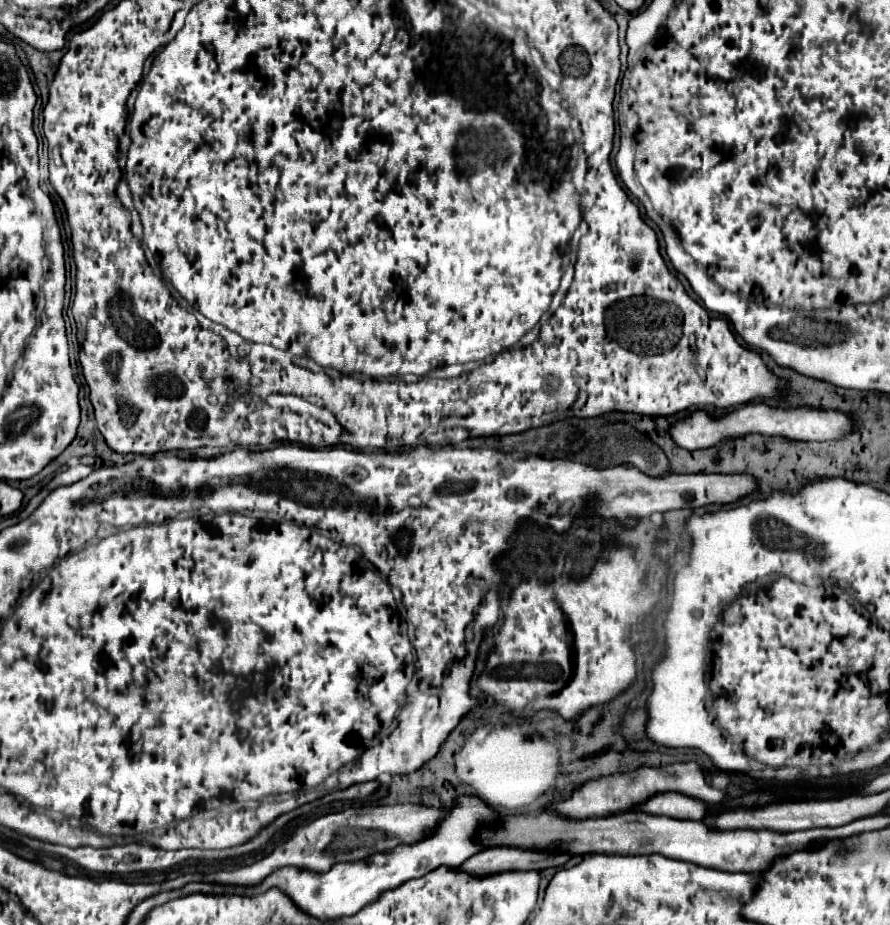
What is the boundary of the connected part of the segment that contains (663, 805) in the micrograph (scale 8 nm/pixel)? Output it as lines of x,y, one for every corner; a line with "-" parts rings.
652,796
644,808
634,808
642,812
656,812
656,814
666,814
672,818
682,818
682,820
700,820
700,812
704,808
718,808
718,806
708,806
700,804
700,800
688,800
688,796

